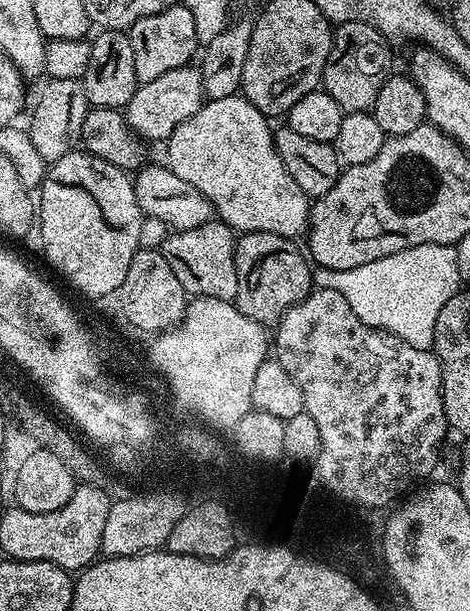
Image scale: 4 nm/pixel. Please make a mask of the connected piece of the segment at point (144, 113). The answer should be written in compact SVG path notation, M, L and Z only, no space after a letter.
M197 65L172 68L172 72L164 72L164 76L156 76L156 80L139 85L124 108L126 123L147 143L162 144L169 140L176 128L180 128L180 124L184 124L184 120L188 120L188 116L196 116L196 112L200 112L205 98L202 71Z

